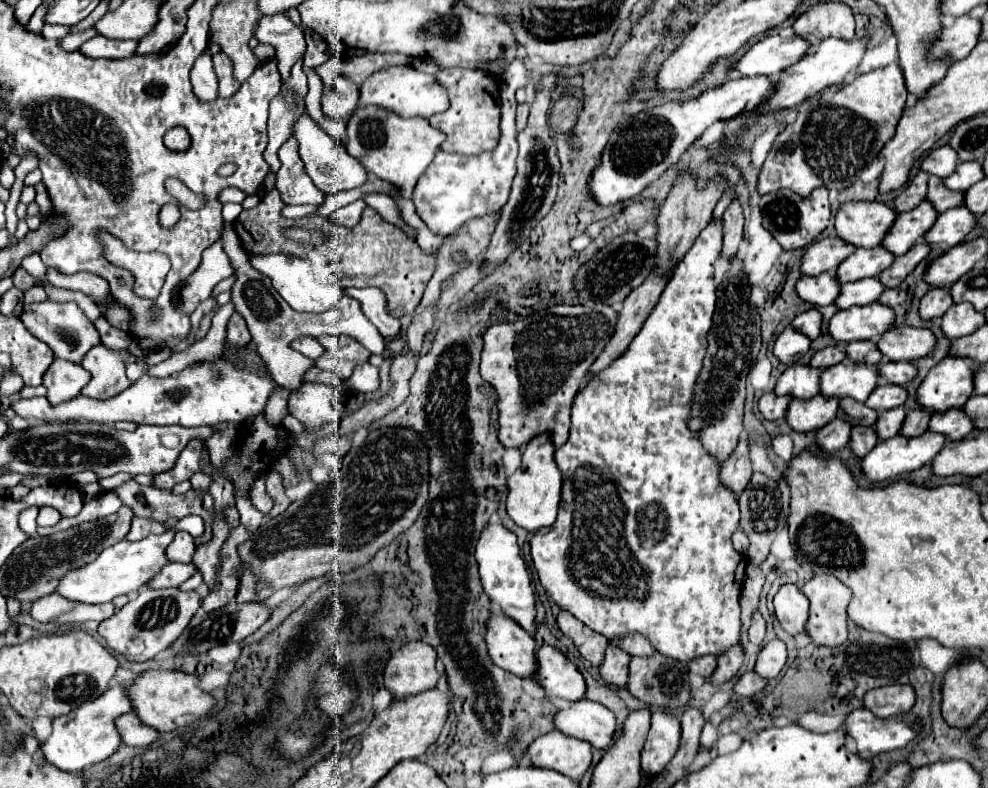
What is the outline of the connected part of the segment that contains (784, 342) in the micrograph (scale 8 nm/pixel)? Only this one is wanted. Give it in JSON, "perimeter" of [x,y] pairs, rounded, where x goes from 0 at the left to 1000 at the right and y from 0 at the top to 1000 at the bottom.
{"perimeter":[[[798,414],[783,434],[783,452],[800,464],[800,454],[812,452],[818,447],[822,431],[816,424],[810,424],[808,419],[804,419],[802,414]]]}

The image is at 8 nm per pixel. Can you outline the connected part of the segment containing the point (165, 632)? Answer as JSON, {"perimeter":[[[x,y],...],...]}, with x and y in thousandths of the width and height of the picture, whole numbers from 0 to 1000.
{"perimeter":[[[166,746],[166,749],[142,749],[138,761],[132,761],[123,774],[105,789],[101,789],[101,807],[107,812],[109,822],[121,827],[132,840],[148,840],[154,838],[160,827],[168,825],[182,802],[190,794],[192,784],[202,772],[200,751],[186,751],[182,746]]]}

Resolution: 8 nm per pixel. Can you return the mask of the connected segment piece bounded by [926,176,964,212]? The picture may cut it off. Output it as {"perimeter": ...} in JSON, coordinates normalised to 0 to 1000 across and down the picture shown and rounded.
{"perimeter":[[[941,223],[941,228],[939,228],[939,249],[937,251],[945,259],[945,264],[949,269],[955,269],[960,264],[968,264],[968,261],[976,259],[976,244],[960,241],[955,236],[955,228],[947,226],[947,223]]]}

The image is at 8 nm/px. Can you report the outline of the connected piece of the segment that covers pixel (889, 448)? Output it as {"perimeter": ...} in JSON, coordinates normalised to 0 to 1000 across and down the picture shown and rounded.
{"perimeter":[[[939,546],[931,556],[915,556],[913,551],[889,561],[885,571],[872,584],[872,596],[883,612],[905,609],[913,599],[923,599],[943,586],[953,571],[955,551],[941,551]]]}

